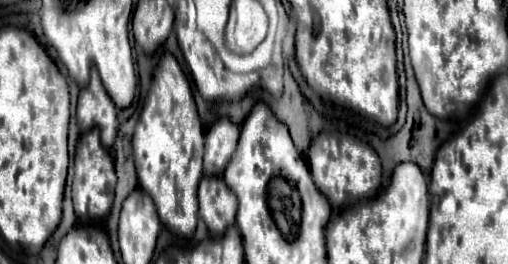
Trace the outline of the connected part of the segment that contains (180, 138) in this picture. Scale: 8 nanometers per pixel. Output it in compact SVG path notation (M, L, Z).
M171 53L163 55L155 71L139 123L135 127L133 145L139 185L153 199L161 223L171 233L191 239L197 227L197 187L203 177L203 129L189 81Z

